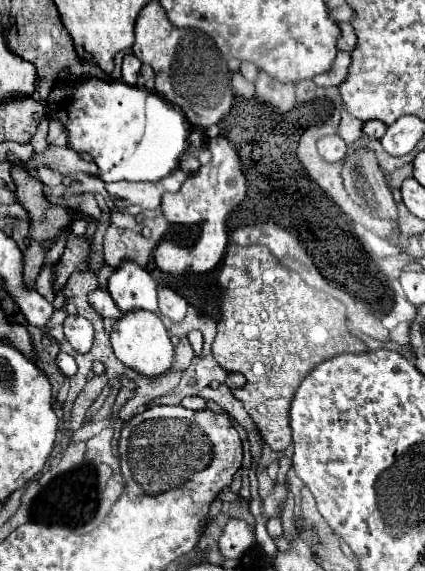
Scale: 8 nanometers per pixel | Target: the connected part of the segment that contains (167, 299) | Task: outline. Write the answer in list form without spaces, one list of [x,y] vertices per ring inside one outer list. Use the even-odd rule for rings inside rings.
[[[159,289],[159,311],[171,321],[183,321],[187,313],[187,301],[177,295],[173,289]]]

